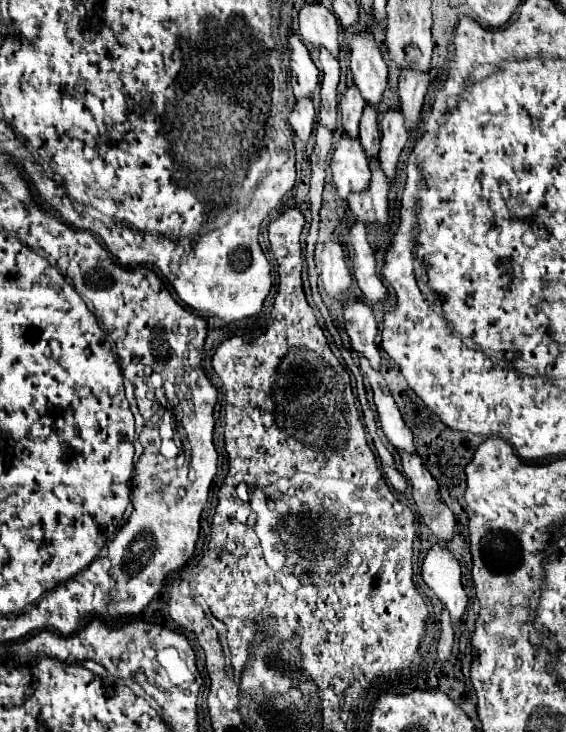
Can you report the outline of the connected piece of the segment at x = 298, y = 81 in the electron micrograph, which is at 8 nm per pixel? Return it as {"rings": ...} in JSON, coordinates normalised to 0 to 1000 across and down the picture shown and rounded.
{"rings":[[[512,48],[512,92],[516,92],[516,119],[523,135],[551,135],[562,119],[562,94],[548,81],[541,61],[523,51]]]}

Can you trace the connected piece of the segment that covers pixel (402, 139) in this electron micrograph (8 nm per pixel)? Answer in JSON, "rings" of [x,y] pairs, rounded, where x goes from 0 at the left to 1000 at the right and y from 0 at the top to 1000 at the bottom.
{"rings":[[[686,149],[675,163],[675,201],[671,201],[671,228],[686,245],[686,250],[696,247],[700,242],[700,225],[703,225],[703,212],[714,204],[721,193],[714,168],[710,168],[710,154],[703,149]]]}

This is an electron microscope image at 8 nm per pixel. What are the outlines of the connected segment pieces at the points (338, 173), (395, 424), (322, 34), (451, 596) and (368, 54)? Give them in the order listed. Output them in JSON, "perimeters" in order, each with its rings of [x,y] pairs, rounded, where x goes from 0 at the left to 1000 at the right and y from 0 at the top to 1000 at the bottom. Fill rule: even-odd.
{"perimeters":[[[[608,184],[587,212],[583,231],[601,272],[611,275],[618,264],[643,264],[650,258],[650,247],[657,239],[636,193],[622,193]]],[[[636,488],[636,504],[650,515],[650,520],[654,520],[654,529],[657,529],[657,537],[661,537],[664,561],[668,561],[671,581],[675,581],[675,589],[678,589],[682,600],[696,608],[696,613],[714,616],[721,622],[735,622],[728,589],[714,578],[714,572],[710,572],[696,545],[693,545],[693,537],[682,529],[678,515],[668,507],[661,507],[643,488]]],[[[548,4],[530,12],[530,31],[527,31],[530,53],[555,67],[580,67],[590,78],[597,78],[597,29],[587,15],[580,15],[565,4]]],[[[767,745],[746,772],[746,791],[792,832],[799,851],[813,851],[827,816],[813,794],[813,772],[788,747]]],[[[643,42],[636,48],[625,48],[618,67],[618,94],[625,116],[633,119],[643,138],[668,149],[686,105],[686,92],[678,86],[671,64],[657,53],[654,42]]]]}

